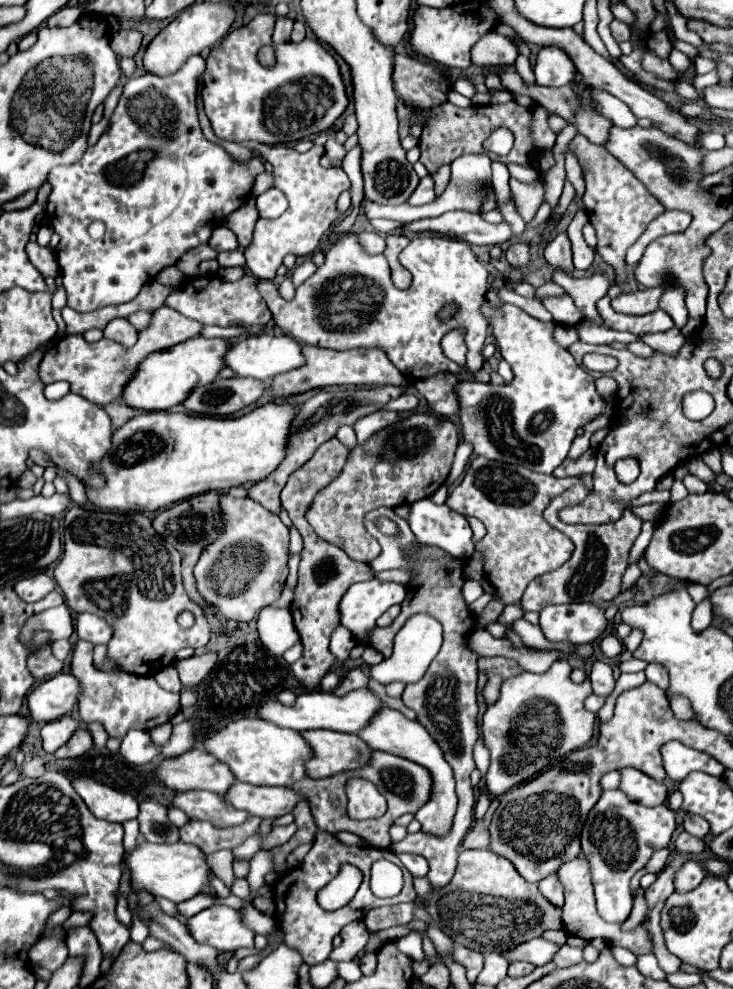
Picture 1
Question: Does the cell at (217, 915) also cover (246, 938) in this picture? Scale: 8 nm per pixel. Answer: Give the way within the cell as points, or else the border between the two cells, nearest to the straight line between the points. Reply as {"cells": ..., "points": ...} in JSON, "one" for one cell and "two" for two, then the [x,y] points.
{"cells":"one","points":[[230,927]]}

